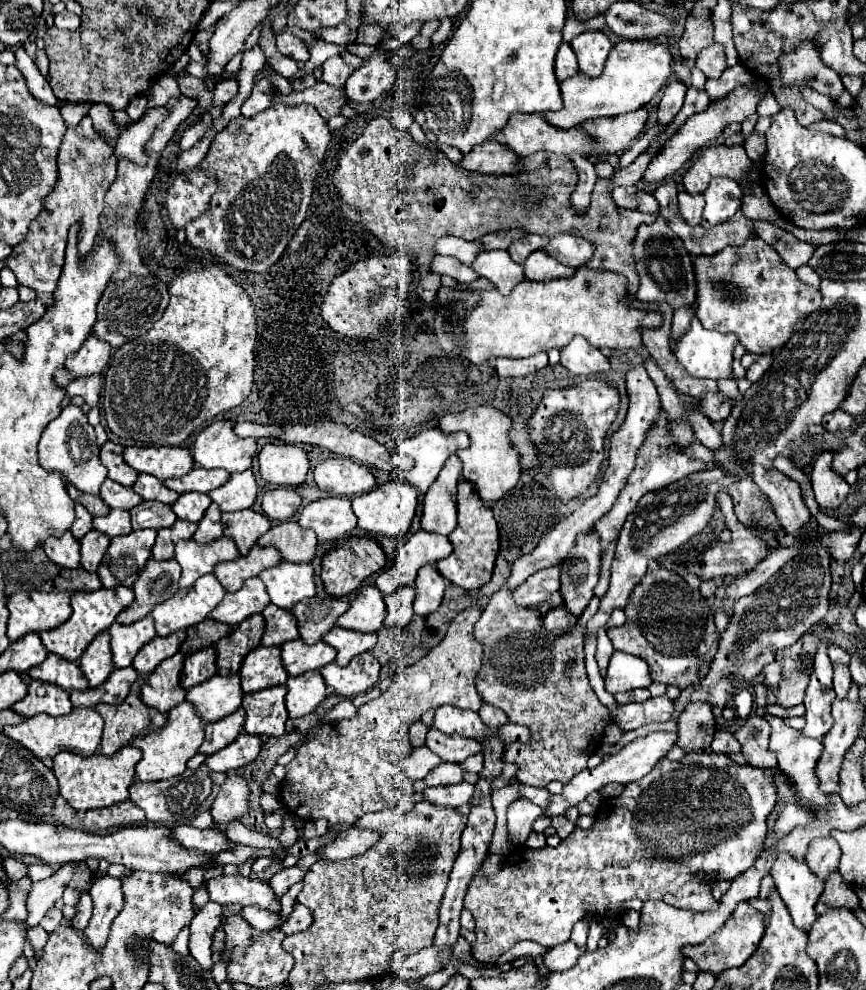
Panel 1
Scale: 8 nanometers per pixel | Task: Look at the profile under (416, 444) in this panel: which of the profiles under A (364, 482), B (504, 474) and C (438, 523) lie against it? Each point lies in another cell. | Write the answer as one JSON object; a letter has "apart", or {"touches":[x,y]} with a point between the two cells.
{"A":"apart","B":{"touches":[458,430]},"C":{"touches":[439,472]}}

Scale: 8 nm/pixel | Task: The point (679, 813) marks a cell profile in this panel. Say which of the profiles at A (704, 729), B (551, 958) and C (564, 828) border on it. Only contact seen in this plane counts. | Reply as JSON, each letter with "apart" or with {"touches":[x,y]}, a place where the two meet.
{"A":{"touches":[695,750]},"B":{"touches":[560,944]},"C":{"touches":[569,835]}}

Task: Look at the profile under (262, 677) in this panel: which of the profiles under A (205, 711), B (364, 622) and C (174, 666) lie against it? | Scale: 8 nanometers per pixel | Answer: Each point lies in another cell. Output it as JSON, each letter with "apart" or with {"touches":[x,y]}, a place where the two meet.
{"A":{"touches":[241,685]},"B":"apart","C":"apart"}

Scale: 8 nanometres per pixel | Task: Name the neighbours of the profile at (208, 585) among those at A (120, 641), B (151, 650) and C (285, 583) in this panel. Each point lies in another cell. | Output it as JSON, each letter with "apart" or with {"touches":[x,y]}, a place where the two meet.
{"A":{"touches":[154,624]},"B":{"touches":[171,633]},"C":"apart"}

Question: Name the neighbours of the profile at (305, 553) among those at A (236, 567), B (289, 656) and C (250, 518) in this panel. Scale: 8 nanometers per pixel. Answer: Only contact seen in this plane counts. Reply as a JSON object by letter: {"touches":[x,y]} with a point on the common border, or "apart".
{"A":{"touches":[271,546]},"B":"apart","C":{"touches":[262,534]}}

